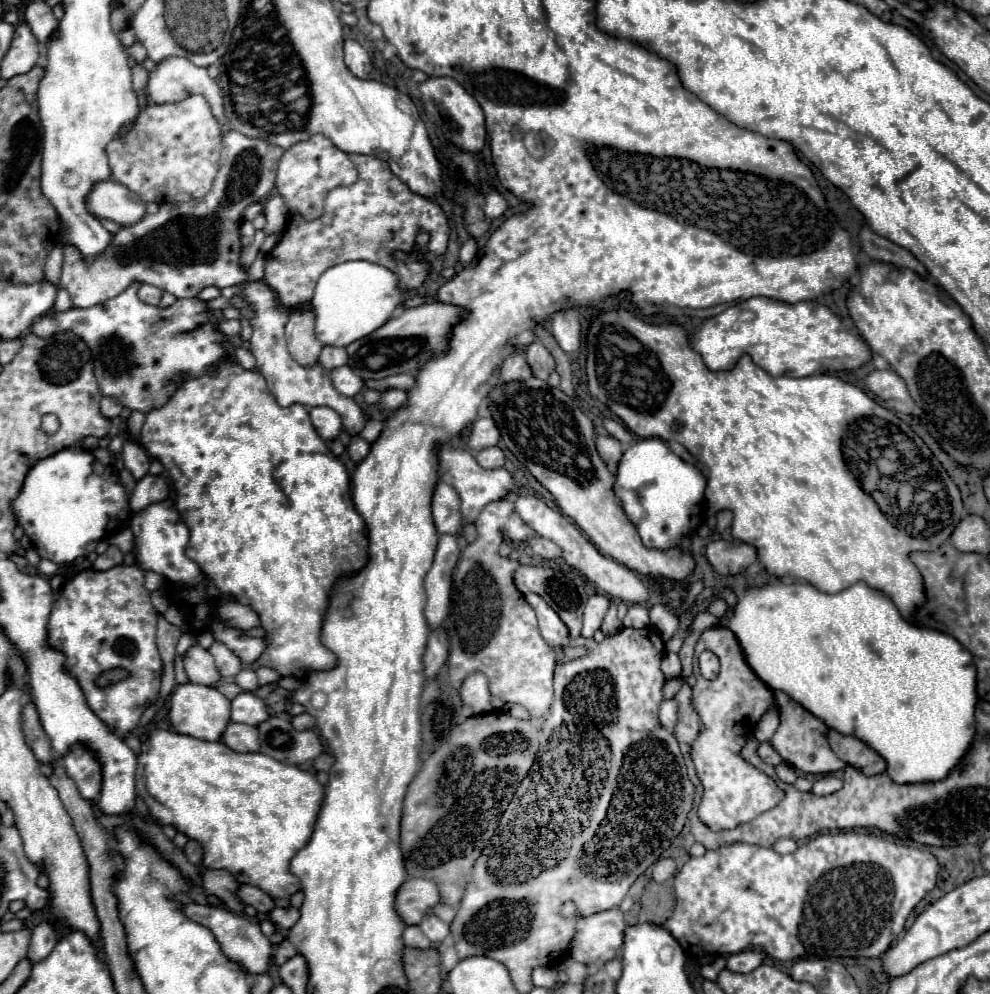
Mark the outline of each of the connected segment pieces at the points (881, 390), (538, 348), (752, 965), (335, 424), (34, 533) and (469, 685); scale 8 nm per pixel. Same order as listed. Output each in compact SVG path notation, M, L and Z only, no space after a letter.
M872 371L864 377L866 387L884 401L884 407L892 409L892 411L900 411L900 413L910 413L910 409L914 407L906 383L894 373L894 371Z
M534 341L532 345L528 345L526 349L526 361L534 373L534 377L538 379L548 379L548 375L554 371L554 357L550 355L550 351L540 343L540 341Z
M742 951L742 953L730 955L726 967L730 971L736 971L736 973L750 973L750 971L754 971L762 963L764 957L766 955L760 953L760 951Z
M312 407L310 419L312 419L312 425L318 431L318 435L326 441L336 439L340 429L342 429L340 415L336 411L332 411L330 407Z
M64 449L28 471L12 507L18 523L34 541L38 555L62 565L96 549L96 543L128 515L128 497L118 475L110 467L100 465L90 451Z
M480 671L470 673L462 681L462 685L460 685L460 697L462 697L462 703L466 703L468 707L472 707L476 715L492 711L490 691L488 691L488 677L484 673L480 673Z

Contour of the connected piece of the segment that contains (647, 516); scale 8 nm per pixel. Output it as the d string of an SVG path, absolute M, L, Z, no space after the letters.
M642 439L630 445L620 461L614 491L622 499L626 515L636 523L640 537L646 547L668 549L680 543L682 537L692 533L702 521L702 503L704 503L706 481L704 475L694 467L684 463L674 455L662 439Z

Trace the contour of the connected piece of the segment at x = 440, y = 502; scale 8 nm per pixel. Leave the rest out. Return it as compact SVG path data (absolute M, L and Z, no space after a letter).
M438 483L432 499L432 515L438 533L448 533L448 535L460 535L462 529L462 513L460 513L460 497L456 495L454 499L454 489L448 487L446 483Z

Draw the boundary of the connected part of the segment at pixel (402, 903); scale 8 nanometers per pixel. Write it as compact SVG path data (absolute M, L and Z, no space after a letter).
M406 879L396 893L396 913L404 925L418 925L426 909L438 905L440 895L428 879Z

